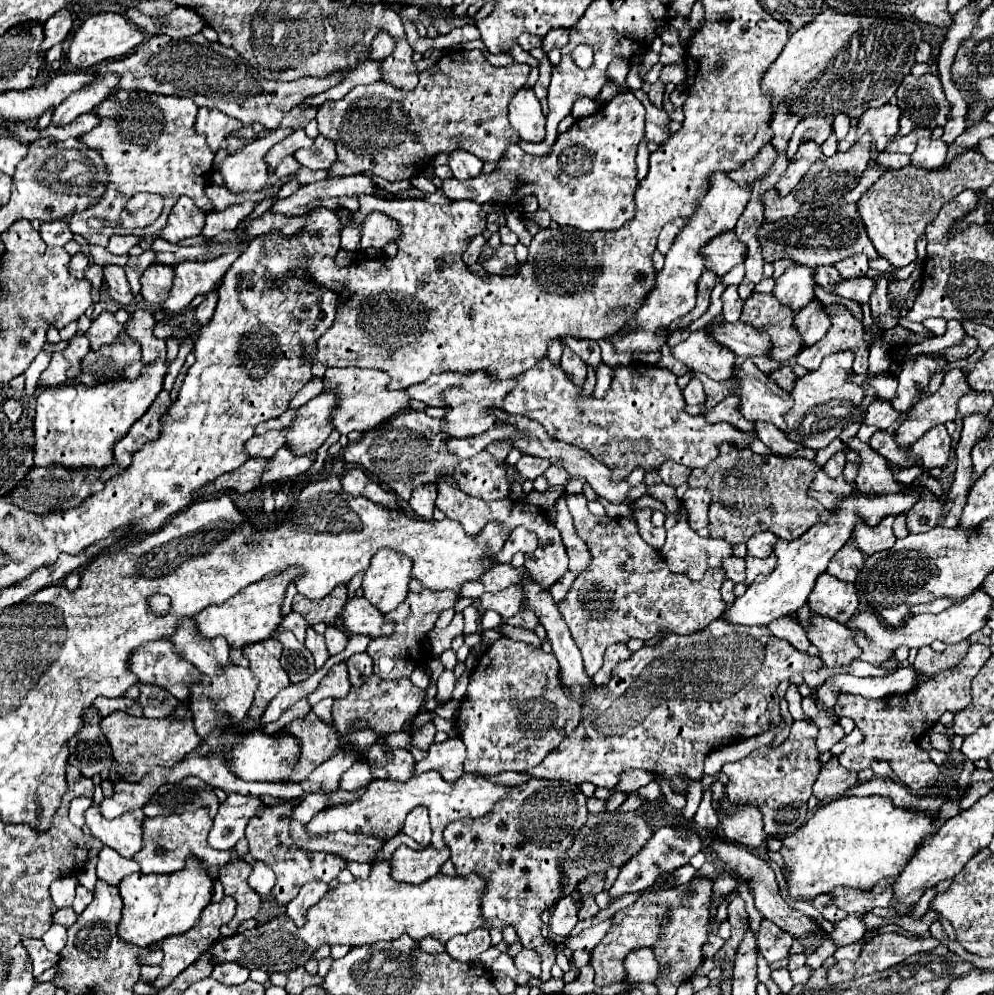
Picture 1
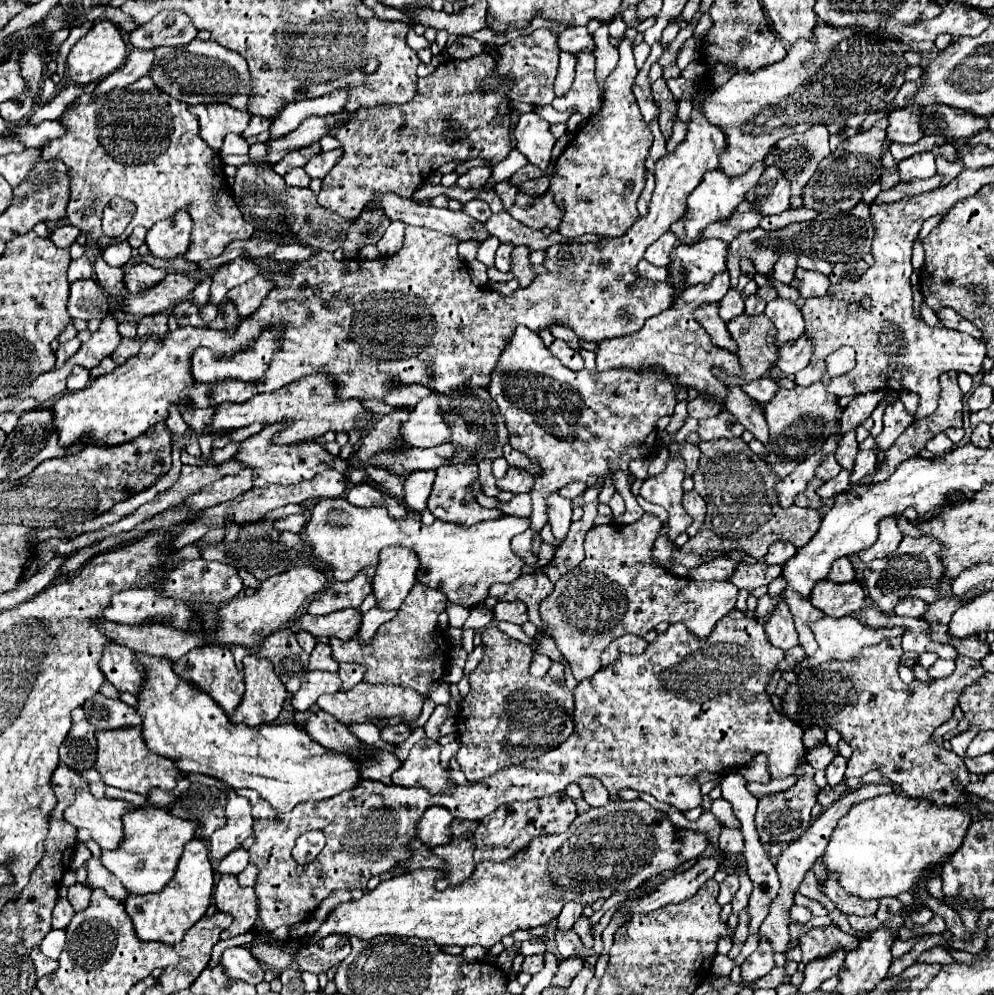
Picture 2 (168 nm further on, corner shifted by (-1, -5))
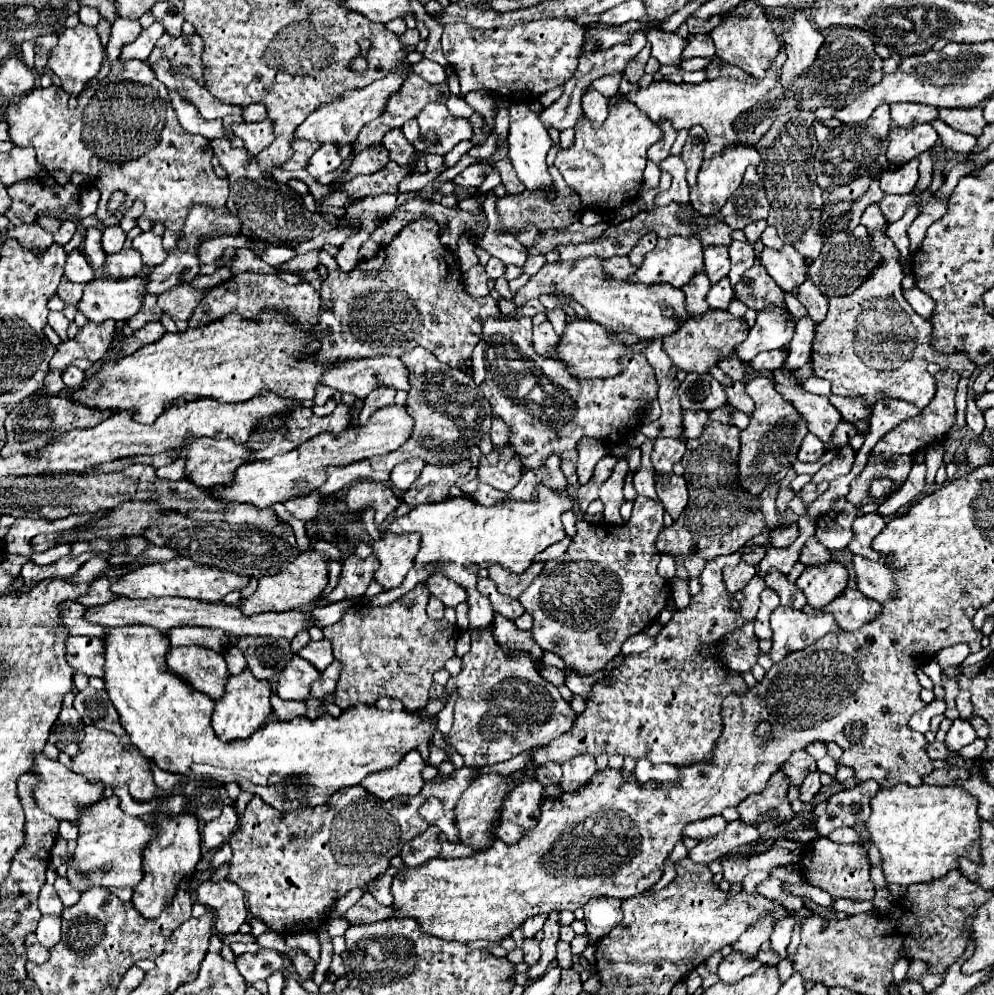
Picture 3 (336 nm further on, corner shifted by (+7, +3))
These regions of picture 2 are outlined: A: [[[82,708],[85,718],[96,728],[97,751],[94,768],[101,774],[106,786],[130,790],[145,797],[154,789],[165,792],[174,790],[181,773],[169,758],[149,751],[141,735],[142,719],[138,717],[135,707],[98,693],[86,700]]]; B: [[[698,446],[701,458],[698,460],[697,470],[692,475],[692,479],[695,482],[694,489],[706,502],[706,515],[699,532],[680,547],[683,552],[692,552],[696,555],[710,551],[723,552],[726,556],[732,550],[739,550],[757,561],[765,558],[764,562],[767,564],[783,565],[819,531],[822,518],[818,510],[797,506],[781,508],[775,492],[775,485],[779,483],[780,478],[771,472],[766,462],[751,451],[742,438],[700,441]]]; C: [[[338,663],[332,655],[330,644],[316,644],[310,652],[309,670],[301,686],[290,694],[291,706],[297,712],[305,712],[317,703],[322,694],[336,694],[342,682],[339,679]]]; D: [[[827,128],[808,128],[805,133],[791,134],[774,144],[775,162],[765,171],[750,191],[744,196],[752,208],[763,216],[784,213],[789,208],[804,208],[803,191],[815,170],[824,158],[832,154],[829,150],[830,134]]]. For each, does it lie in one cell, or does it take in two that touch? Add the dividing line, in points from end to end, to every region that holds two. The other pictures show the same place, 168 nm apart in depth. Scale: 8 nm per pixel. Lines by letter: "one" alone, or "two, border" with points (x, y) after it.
A: two, border (139, 727), (127, 726), (96, 731)
B: two, border (798, 548), (793, 543), (777, 540), (767, 549), (764, 557)
C: two, border (310, 671), (318, 669), (337, 673)
D: two, border (772, 165), (782, 173), (789, 184), (790, 207)

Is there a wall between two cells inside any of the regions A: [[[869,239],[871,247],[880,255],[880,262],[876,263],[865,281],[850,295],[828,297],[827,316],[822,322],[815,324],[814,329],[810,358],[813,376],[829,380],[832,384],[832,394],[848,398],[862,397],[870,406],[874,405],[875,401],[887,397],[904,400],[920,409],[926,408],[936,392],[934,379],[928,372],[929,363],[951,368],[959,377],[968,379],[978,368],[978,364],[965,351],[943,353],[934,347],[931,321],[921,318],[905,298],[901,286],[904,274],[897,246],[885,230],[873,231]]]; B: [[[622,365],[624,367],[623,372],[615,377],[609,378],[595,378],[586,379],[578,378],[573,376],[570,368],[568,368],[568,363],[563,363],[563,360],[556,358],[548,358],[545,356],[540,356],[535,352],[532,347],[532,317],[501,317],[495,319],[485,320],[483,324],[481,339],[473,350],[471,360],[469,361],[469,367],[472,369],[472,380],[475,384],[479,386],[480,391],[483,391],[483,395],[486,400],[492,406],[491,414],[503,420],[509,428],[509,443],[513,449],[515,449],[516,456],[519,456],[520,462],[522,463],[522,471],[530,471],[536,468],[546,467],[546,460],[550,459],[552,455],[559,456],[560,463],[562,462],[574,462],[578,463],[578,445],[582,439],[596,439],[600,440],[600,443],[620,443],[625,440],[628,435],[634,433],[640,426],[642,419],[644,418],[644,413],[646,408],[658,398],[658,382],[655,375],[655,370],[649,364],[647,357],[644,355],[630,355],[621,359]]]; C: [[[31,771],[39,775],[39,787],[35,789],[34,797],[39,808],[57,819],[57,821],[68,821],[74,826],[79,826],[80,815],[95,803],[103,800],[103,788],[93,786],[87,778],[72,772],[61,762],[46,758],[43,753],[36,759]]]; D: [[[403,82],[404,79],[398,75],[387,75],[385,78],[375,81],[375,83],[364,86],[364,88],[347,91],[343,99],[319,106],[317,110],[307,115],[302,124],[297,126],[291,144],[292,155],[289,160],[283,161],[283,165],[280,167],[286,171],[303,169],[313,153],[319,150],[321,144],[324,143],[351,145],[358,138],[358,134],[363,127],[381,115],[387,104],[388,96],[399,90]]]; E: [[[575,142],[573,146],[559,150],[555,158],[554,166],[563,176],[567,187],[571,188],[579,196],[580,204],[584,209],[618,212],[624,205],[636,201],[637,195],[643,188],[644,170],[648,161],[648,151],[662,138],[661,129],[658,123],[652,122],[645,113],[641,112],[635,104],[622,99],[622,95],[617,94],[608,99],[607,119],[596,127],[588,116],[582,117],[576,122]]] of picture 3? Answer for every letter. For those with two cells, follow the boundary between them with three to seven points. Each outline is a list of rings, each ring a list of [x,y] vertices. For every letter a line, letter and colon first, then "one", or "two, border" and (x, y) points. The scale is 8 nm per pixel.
A: one
B: one
C: one
D: two, border (292, 141), (295, 139), (307, 139), (320, 144)
E: one

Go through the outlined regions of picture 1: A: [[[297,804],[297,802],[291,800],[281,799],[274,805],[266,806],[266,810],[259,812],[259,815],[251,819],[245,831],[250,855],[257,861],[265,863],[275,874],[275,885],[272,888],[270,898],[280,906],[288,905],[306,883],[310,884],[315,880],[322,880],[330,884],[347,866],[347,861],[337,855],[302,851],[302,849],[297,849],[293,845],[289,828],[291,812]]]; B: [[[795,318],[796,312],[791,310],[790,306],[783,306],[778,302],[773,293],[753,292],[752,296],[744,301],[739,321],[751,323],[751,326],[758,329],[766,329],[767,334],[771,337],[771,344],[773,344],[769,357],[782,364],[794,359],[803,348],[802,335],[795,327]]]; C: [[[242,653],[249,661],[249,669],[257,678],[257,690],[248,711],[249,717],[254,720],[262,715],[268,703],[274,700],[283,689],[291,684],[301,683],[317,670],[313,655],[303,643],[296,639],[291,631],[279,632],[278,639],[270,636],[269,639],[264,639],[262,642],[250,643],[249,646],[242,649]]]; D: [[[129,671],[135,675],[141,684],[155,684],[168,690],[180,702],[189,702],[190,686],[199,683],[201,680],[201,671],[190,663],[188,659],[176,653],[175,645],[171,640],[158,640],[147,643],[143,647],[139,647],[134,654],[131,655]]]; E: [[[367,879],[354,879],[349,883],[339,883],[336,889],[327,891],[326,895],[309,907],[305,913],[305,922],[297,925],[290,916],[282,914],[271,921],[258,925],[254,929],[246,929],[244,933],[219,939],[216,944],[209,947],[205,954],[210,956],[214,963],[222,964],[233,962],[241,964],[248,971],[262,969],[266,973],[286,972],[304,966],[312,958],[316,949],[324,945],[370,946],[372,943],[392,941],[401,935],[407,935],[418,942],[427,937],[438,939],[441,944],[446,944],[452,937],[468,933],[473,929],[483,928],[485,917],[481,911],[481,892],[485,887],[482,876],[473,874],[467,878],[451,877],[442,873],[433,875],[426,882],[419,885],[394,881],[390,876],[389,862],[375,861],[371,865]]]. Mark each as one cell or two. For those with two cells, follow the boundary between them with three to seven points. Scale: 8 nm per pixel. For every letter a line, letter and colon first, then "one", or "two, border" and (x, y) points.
A: one
B: one
C: two, border (278, 639), (277, 641), (282, 646), (279, 663), (285, 671), (290, 684)
D: one
E: one

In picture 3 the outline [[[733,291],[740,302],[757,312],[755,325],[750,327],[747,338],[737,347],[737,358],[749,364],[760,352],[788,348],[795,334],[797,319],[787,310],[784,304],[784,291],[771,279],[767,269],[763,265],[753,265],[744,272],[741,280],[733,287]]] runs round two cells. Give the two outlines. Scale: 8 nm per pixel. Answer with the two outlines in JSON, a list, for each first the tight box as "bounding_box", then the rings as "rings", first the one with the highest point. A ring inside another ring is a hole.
[{"bounding_box":[733,265,786,312],"rings":[[[753,265],[745,271],[733,291],[740,302],[748,308],[753,308],[755,312],[760,312],[768,304],[786,307],[784,291],[771,279],[763,265]]]},{"bounding_box":[737,306,797,364],"rings":[[[764,306],[757,312],[755,325],[750,327],[747,338],[737,347],[737,358],[749,364],[760,352],[788,348],[795,334],[795,325],[797,319],[786,307]]]}]

